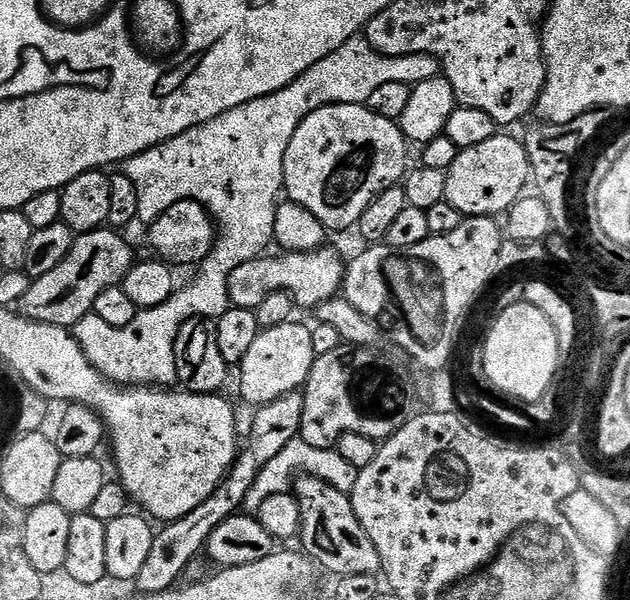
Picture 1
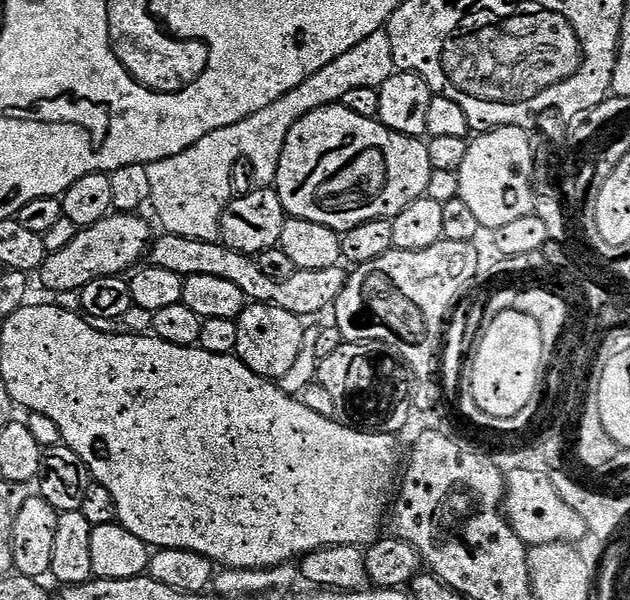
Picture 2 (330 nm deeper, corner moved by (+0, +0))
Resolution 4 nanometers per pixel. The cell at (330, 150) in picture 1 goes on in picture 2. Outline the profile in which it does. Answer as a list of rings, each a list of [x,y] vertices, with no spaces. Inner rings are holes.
[[[343,103],[314,110],[296,123],[286,138],[274,181],[285,213],[298,220],[318,222],[343,234],[354,226],[362,226],[362,222],[392,220],[406,210],[406,206],[421,199],[427,193],[424,191],[428,183],[434,179],[427,143],[380,123],[379,119],[371,120],[353,114],[344,108]]]

